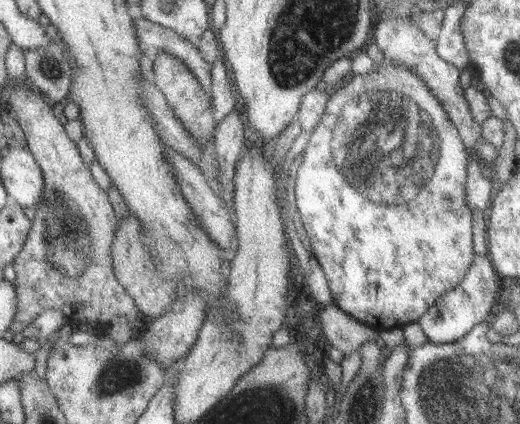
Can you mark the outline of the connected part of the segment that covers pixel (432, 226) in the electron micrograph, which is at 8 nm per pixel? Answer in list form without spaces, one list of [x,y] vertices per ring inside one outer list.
[[[384,60],[375,73],[351,75],[343,85],[329,91],[329,101],[321,115],[321,121],[310,133],[309,143],[301,154],[303,160],[295,178],[295,204],[311,242],[314,257],[328,280],[335,305],[375,332],[381,332],[417,322],[441,294],[453,290],[464,279],[475,254],[471,232],[472,208],[468,205],[465,191],[467,165],[473,155],[428,86],[413,71],[401,65]]]

